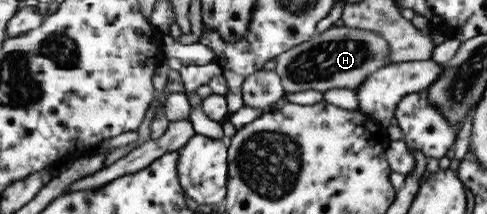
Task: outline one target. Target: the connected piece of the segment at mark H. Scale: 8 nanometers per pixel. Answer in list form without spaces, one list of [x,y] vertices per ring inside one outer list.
[[[340,26],[320,33],[315,31],[308,40],[291,46],[274,58],[273,71],[279,76],[284,93],[300,90],[324,92],[331,88],[355,89],[366,75],[389,63],[389,46],[388,41],[378,33]]]

